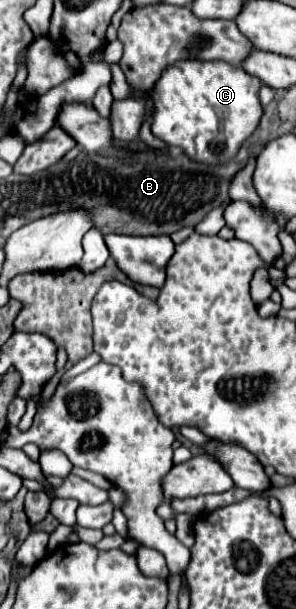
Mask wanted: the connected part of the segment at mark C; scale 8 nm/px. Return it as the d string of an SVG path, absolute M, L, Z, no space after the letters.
M175 62L175 66L167 66L167 70L163 70L151 90L151 100L155 104L151 132L171 146L181 146L185 154L197 162L223 164L237 154L243 140L251 136L261 120L263 108L257 96L259 88L259 78L247 74L243 68L235 70L235 66L227 66L227 62Z

